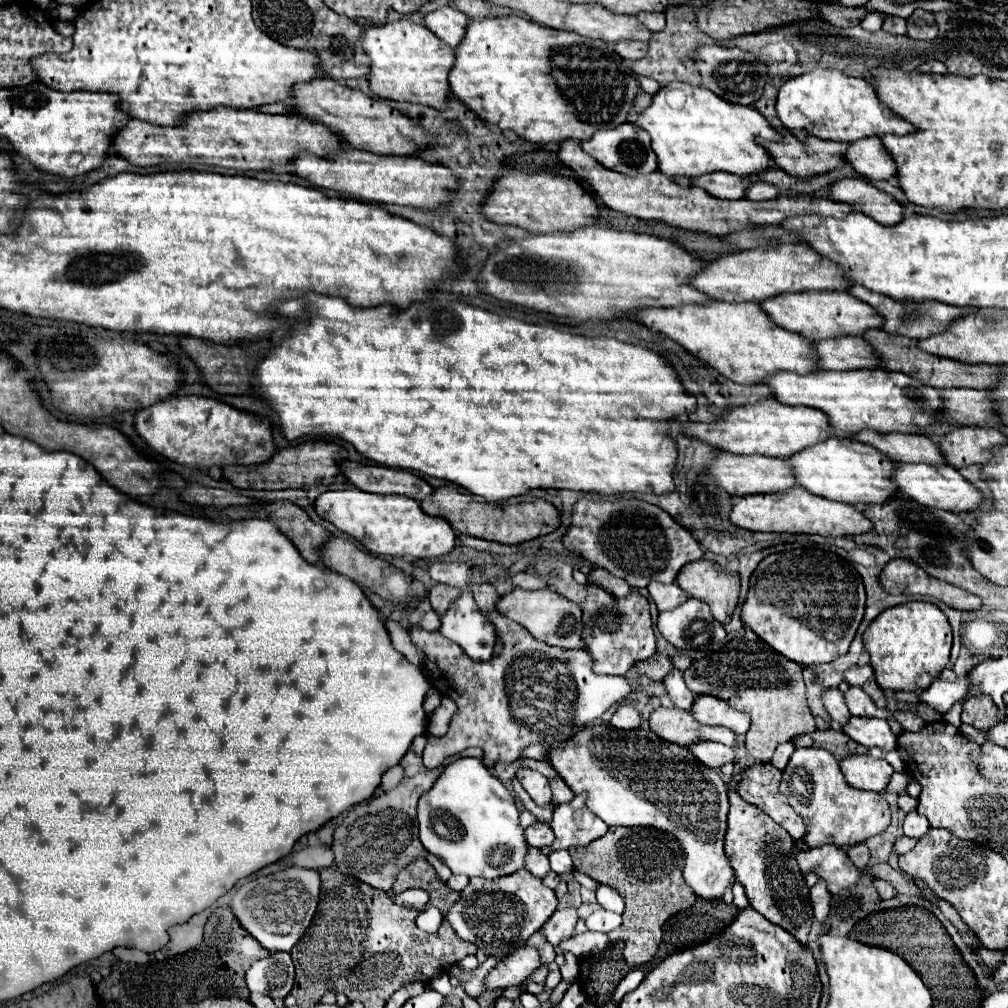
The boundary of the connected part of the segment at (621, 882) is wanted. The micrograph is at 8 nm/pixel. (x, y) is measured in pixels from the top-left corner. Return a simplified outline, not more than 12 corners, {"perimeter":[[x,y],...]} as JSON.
{"perimeter":[[611,826],[569,848],[579,872],[619,890],[629,966],[649,962],[667,918],[697,898],[669,832]]}

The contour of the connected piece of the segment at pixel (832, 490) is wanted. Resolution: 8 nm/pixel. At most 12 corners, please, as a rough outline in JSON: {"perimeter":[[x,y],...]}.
{"perimeter":[[849,438],[787,460],[799,486],[845,504],[899,494],[895,462]]}

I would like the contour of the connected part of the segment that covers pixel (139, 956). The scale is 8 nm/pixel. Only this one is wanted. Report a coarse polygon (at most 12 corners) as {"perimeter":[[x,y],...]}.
{"perimeter":[[115,948],[115,958],[133,964],[149,962],[149,954],[135,948]]}

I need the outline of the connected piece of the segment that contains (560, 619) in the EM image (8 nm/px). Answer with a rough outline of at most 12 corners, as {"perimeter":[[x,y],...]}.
{"perimeter":[[513,588],[497,610],[531,636],[583,648],[581,608],[549,588]]}

